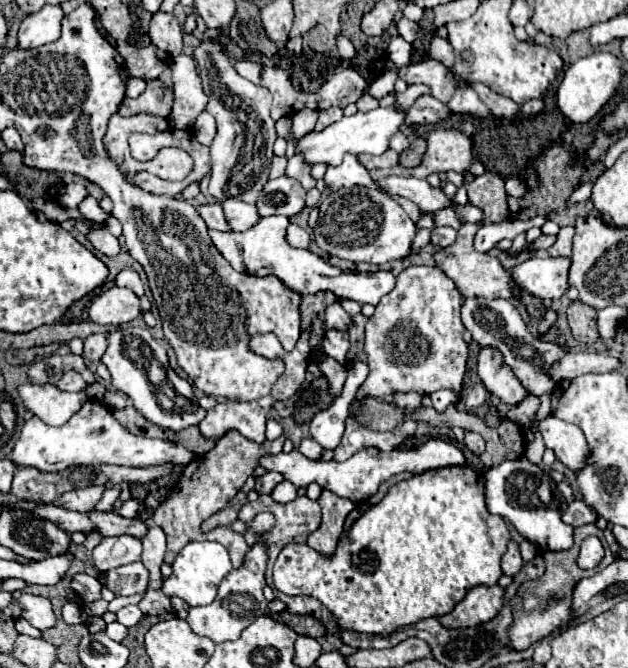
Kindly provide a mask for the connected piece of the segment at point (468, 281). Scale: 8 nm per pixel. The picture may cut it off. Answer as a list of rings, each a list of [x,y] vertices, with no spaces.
[[[473,224],[461,226],[459,232],[457,232],[457,242],[453,246],[441,248],[435,254],[437,268],[441,268],[451,280],[455,280],[455,286],[463,296],[483,296],[483,298],[511,300],[513,298],[511,274],[503,268],[503,264],[497,258],[481,254],[473,248],[473,236],[475,236],[477,230],[479,230],[479,226],[473,226]]]

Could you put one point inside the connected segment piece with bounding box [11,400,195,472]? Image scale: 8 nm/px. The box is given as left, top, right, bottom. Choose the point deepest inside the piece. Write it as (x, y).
(92, 436)

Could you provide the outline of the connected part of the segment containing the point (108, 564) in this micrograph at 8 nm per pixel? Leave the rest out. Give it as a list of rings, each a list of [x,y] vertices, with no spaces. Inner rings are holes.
[[[107,536],[93,550],[97,570],[111,570],[141,560],[141,540],[133,536]]]

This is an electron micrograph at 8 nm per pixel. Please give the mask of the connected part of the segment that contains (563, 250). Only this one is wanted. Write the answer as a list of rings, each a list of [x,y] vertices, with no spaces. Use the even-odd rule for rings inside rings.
[[[569,226],[569,228],[561,228],[559,234],[557,234],[557,242],[547,250],[549,256],[571,256],[571,238],[573,238],[575,230]]]

